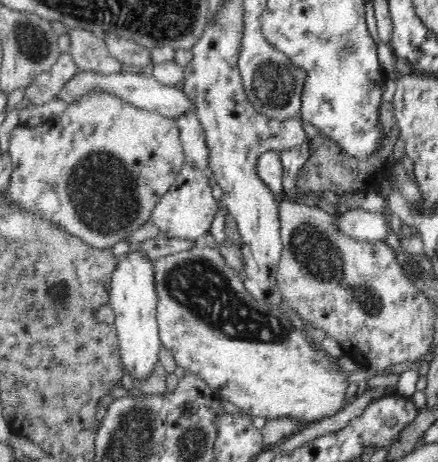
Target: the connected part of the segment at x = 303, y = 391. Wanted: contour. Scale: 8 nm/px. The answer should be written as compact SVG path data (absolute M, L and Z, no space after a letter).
M194 246L190 250L170 254L170 256L162 256L154 263L154 285L156 285L158 295L157 324L161 344L174 355L176 365L182 367L185 373L189 372L197 375L200 379L204 379L214 390L219 391L219 398L232 402L245 414L264 418L264 422L282 422L282 418L290 418L290 422L298 422L299 428L296 429L297 431L301 427L312 426L315 422L338 414L340 410L350 406L351 401L357 396L356 394L350 395L350 370L346 370L346 366L342 366L342 357L334 358L334 354L328 354L321 345L318 346L318 342L315 342L314 338L309 338L307 334L298 331L293 320L284 313L281 306L276 307L262 301L255 301L255 298L251 297L243 288L236 270L226 264L217 247L200 248Z

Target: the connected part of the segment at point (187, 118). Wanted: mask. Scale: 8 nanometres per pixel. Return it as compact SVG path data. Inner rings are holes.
M194 113L182 114L175 121L178 125L185 160L196 168L208 168L208 145L198 117Z

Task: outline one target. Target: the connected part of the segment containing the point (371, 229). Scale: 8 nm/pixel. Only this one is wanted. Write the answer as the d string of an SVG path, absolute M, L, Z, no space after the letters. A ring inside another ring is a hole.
M354 209L342 213L341 229L350 237L362 241L383 241L388 236L388 217L383 212Z

